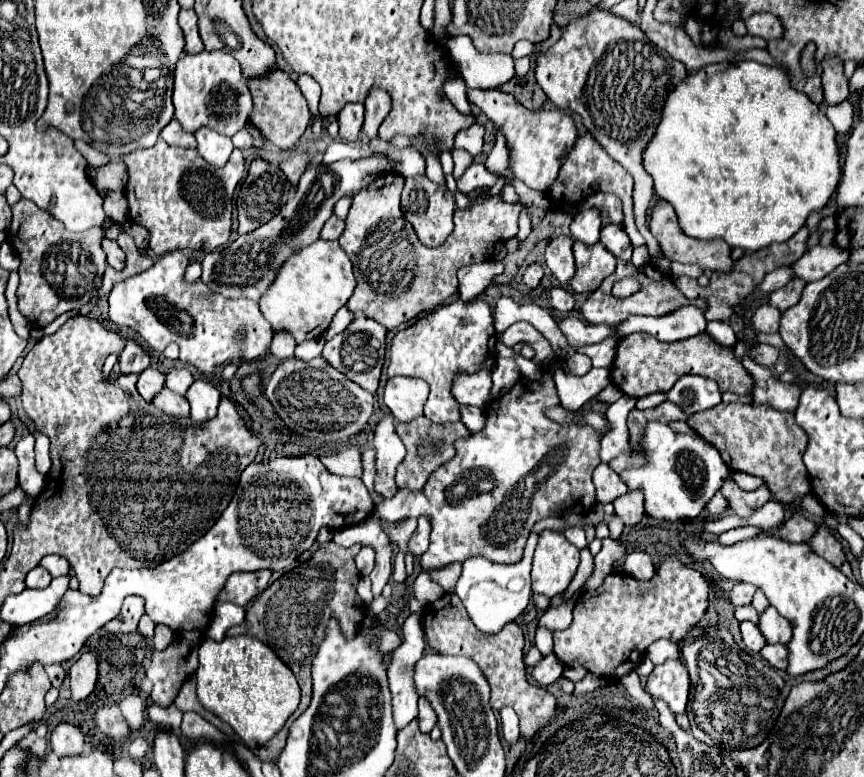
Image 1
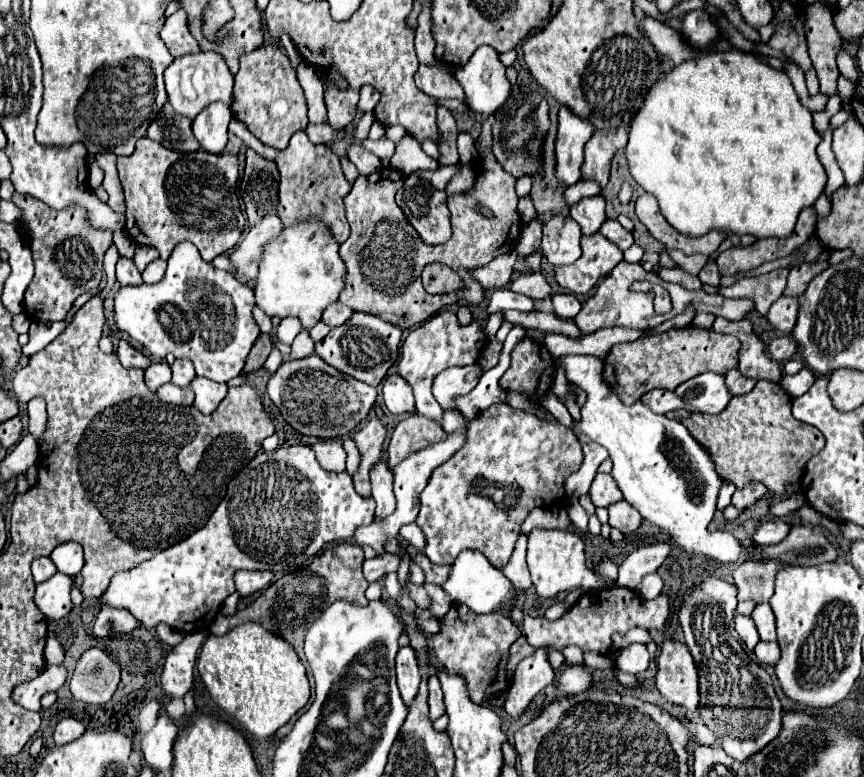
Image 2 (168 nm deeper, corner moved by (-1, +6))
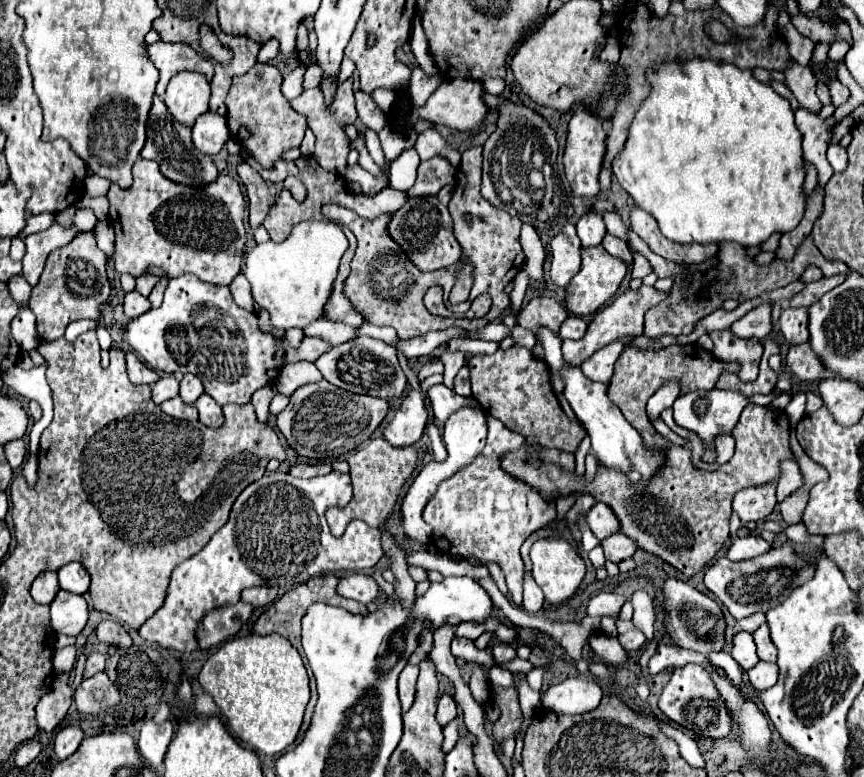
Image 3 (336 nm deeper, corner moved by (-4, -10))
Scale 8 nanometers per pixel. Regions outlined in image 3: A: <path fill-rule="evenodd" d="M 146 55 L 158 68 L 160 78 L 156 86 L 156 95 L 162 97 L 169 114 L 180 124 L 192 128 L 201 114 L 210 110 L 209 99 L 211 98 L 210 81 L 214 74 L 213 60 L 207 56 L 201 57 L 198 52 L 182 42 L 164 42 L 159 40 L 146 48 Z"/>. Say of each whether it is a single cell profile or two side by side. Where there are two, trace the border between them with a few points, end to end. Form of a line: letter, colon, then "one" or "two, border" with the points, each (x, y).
A: two, border (210, 80), (198, 71), (179, 71), (167, 83), (162, 96)

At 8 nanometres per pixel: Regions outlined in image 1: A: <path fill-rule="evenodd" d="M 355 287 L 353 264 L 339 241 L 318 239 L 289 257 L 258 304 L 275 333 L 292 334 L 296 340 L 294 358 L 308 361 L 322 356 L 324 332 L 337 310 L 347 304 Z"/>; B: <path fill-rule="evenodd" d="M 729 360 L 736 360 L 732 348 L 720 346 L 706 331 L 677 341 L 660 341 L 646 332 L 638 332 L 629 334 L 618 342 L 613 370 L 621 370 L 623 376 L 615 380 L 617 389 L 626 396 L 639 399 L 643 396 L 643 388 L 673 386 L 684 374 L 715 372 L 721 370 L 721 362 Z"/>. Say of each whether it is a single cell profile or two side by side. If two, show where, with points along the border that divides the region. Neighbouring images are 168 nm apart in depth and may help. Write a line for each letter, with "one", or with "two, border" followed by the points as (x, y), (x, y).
A: two, border (323, 337), (304, 339), (296, 343)
B: one

